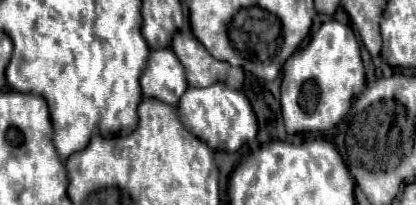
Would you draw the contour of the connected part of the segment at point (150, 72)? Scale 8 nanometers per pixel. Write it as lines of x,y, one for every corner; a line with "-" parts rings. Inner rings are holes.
171,48
151,50
141,76
141,90
147,98
157,98
165,104
177,106
179,98
187,90
187,80
183,66

